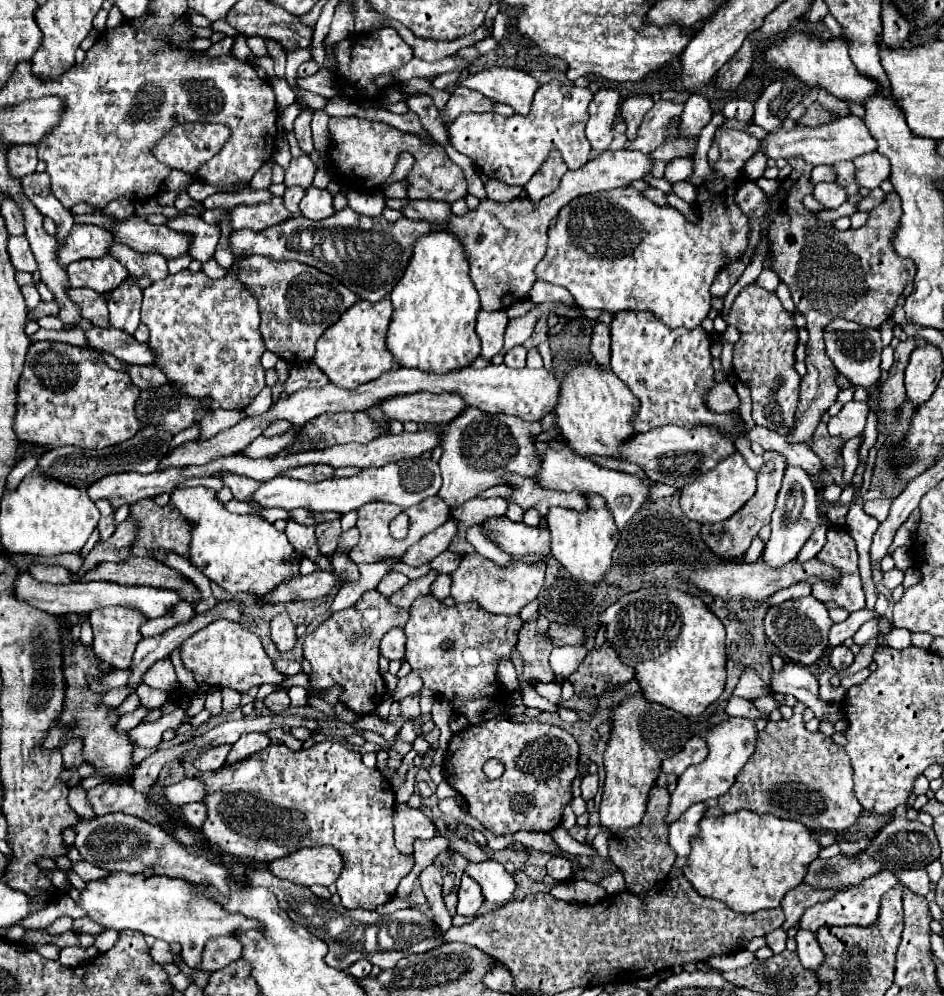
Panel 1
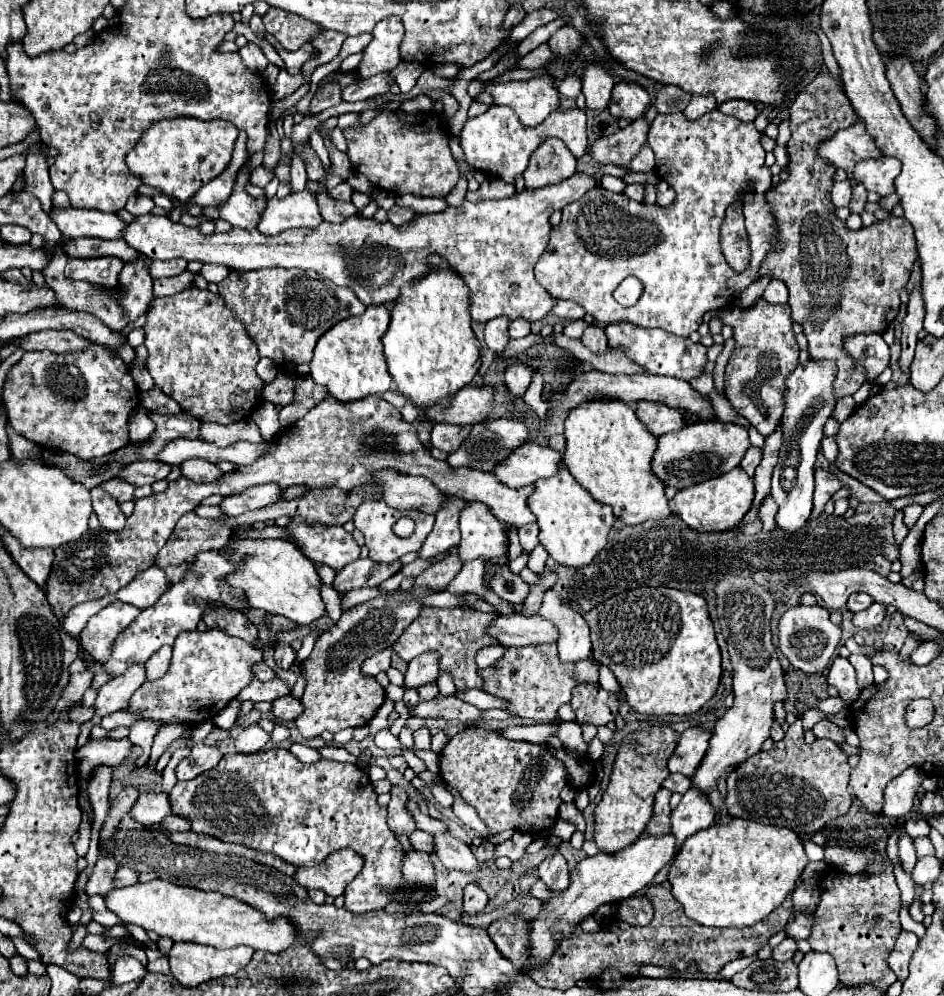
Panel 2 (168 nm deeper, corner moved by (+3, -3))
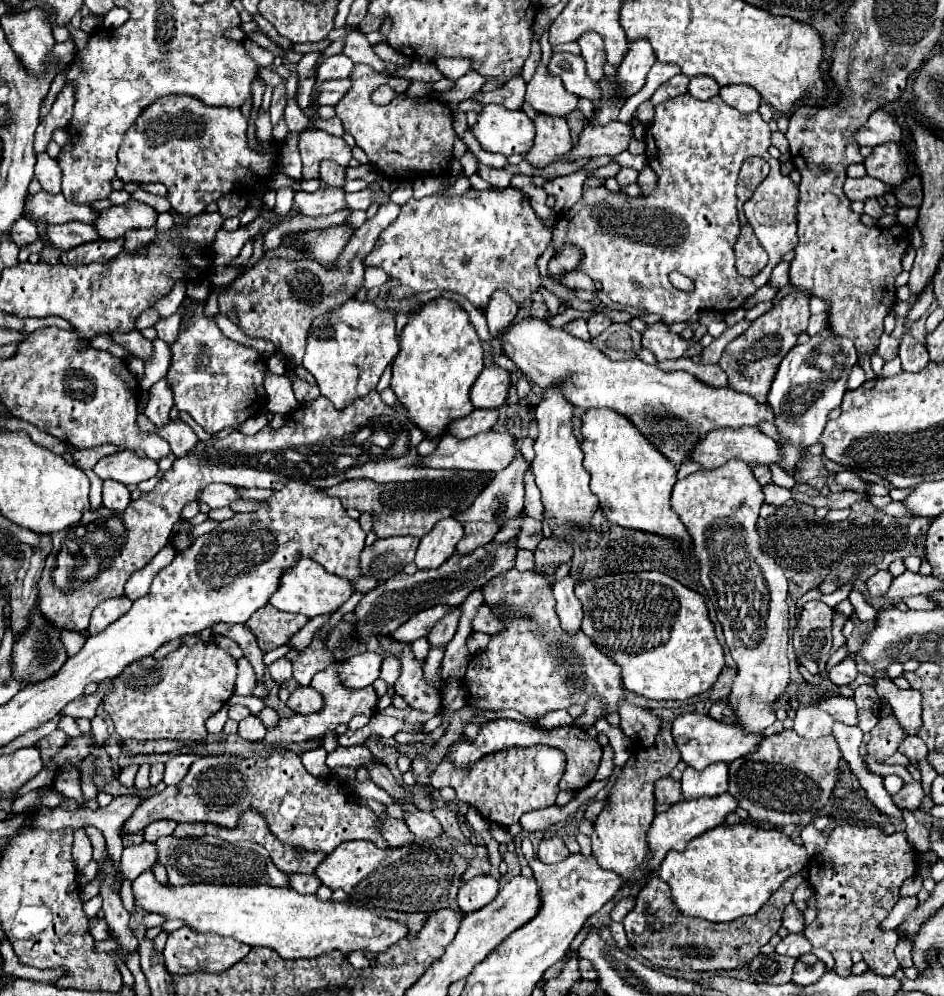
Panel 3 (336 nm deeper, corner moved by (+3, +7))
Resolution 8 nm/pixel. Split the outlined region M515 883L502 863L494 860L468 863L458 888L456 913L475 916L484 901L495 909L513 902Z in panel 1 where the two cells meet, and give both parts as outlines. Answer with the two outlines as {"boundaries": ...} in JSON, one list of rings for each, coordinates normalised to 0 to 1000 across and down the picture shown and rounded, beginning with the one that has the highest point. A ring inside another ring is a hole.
{"boundaries":[[[[526,864],[496,866],[493,877],[507,887],[513,905],[526,913],[543,906],[548,888],[535,869]]],[[[492,877],[485,892],[483,917],[488,920],[503,920],[503,918],[506,918],[512,906],[513,900],[507,891],[507,887]]]]}

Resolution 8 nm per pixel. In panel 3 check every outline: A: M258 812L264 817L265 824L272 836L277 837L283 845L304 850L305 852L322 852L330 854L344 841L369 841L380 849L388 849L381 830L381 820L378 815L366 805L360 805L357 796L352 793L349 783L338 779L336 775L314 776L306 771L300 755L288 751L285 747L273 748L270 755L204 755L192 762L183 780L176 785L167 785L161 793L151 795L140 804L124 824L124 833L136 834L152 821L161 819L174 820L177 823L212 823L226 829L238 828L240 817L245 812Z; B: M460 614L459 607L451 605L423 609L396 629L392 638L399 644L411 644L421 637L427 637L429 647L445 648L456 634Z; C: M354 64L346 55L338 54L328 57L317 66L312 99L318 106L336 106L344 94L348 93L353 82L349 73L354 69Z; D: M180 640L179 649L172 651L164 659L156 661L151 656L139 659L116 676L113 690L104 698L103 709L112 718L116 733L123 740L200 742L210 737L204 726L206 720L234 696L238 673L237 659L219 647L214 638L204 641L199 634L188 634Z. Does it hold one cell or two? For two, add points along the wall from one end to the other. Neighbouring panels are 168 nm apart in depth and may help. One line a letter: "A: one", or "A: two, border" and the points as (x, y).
A: one
B: two, border (455, 607), (427, 633), (427, 636)
C: two, border (348, 76), (324, 81), (320, 85), (316, 85)
D: one

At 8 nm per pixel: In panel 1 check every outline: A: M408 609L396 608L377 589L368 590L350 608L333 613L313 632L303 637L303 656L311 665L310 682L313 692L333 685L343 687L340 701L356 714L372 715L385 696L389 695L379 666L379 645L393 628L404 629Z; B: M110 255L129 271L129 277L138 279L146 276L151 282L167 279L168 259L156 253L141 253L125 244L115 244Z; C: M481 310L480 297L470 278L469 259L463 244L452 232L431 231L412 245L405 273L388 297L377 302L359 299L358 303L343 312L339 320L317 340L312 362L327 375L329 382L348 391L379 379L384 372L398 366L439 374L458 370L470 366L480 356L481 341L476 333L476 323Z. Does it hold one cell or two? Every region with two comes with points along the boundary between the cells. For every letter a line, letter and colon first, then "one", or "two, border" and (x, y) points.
A: one
B: one
C: two, border (387, 297), (390, 299), (392, 315), (385, 343), (387, 350), (399, 365)

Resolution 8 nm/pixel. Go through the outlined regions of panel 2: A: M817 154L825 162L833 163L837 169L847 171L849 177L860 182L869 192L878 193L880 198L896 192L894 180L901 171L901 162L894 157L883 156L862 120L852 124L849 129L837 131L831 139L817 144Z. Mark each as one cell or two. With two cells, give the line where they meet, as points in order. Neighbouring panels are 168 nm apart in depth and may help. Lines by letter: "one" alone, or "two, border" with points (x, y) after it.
A: two, border (883, 156), (863, 158), (853, 168), (850, 173), (851, 176)

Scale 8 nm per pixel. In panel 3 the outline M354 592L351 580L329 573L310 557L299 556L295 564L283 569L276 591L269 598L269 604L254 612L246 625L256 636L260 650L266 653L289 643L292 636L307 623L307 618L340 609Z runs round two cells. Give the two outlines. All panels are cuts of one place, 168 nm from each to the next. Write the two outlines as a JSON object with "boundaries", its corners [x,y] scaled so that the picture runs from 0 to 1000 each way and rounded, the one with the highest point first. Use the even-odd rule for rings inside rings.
{"boundaries":[[[[317,558],[313,566],[300,571],[292,593],[285,600],[285,606],[296,613],[318,615],[329,620],[357,613],[375,594],[372,582],[349,575],[328,559]]],[[[282,606],[267,616],[261,623],[262,630],[271,639],[278,655],[288,654],[316,636],[325,626],[325,619],[318,615],[296,613],[287,606]]]]}

